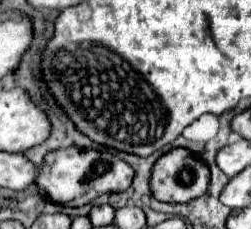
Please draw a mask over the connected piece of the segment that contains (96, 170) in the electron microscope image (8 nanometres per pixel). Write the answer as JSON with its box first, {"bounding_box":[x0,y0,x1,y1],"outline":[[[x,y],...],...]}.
{"bounding_box":[34,147,134,207],"outline":[[[66,147],[46,153],[42,165],[38,167],[34,183],[48,201],[64,207],[82,207],[104,193],[126,191],[132,185],[132,177],[134,177],[132,167],[108,151],[96,149],[84,151],[78,147]]]}

